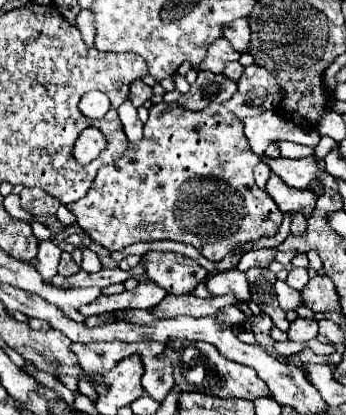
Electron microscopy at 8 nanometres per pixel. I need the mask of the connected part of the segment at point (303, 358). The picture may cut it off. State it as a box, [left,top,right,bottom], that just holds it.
[276,348,328,368]

